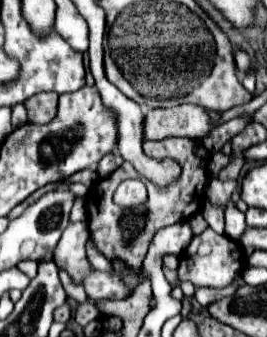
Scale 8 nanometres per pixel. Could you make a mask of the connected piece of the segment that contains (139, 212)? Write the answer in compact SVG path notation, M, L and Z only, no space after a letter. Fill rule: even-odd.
M170 137L170 139L162 139L162 141L144 141L144 151L148 156L156 159L174 157L182 165L180 179L172 187L168 187L166 191L160 191L156 185L152 185L144 177L140 177L138 171L130 163L124 163L110 177L104 177L98 183L94 183L90 193L88 193L88 209L90 209L88 227L90 227L90 235L96 243L96 247L110 261L120 257L132 269L142 267L142 259L146 257L148 245L150 245L150 241L152 241L152 237L158 229L162 229L166 225L172 225L172 223L178 223L186 217L192 217L198 211L198 201L200 201L200 195L204 195L204 187L206 187L206 179L208 179L210 151L206 151L194 139L172 139ZM128 177L142 179L148 187L148 203L144 203L138 209L120 209L112 201L112 195L114 195L116 187Z

